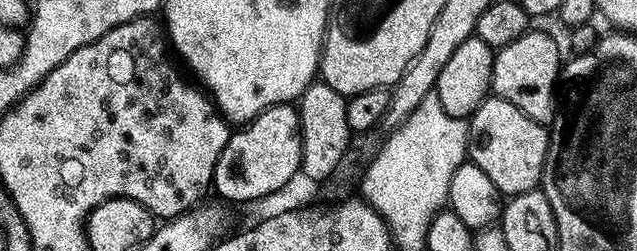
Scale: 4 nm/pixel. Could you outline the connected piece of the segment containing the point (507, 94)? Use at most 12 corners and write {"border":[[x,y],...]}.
{"border":[[531,29],[494,55],[497,97],[549,127],[558,46]]}

